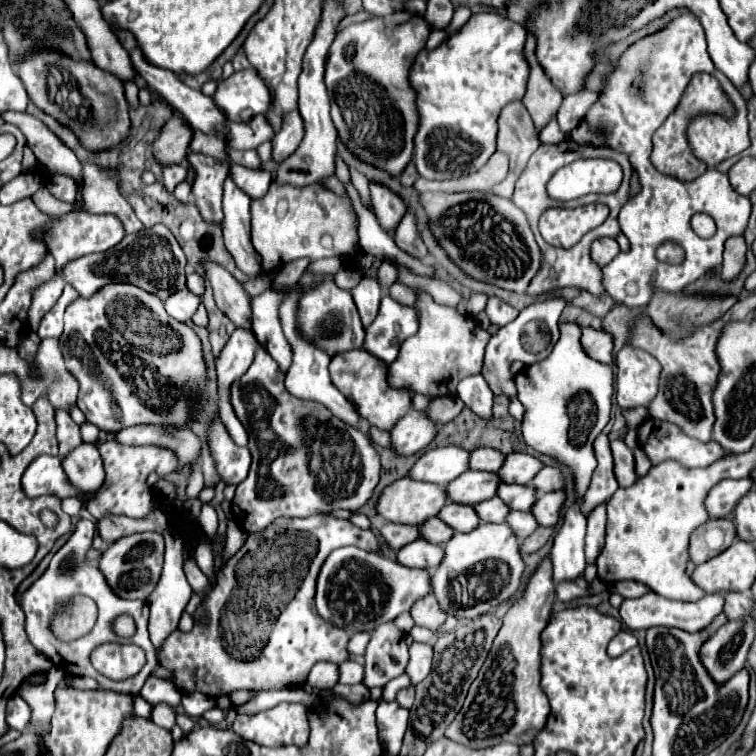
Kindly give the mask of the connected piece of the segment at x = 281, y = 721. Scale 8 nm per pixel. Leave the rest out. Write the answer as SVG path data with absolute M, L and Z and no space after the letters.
M280 703L256 715L236 715L232 729L236 735L266 747L306 747L310 735L306 707L298 703Z

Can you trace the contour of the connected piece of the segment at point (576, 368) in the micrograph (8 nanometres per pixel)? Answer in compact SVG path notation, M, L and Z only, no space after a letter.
M562 321L560 339L554 345L554 351L544 361L526 367L526 371L518 373L514 379L518 387L518 399L526 409L522 419L524 441L536 451L572 467L578 491L578 505L582 503L584 491L590 483L590 475L596 467L594 439L610 421L614 395L614 369L590 359L580 343L580 337L580 325Z

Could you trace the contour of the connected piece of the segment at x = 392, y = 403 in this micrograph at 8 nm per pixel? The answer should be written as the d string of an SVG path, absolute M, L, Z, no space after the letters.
M352 349L352 351L340 353L330 361L330 377L336 389L342 391L342 395L356 405L362 419L366 419L370 425L378 429L390 431L390 427L394 427L394 423L398 423L398 419L402 419L402 415L410 411L412 393L406 391L406 387L400 387L400 389L390 387L386 379L386 369L388 369L388 363L380 361L378 357L370 355L364 349Z

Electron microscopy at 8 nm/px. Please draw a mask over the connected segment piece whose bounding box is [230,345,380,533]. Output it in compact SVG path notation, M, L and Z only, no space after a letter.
M258 345L250 369L232 383L230 403L248 431L248 449L252 453L250 473L246 481L236 487L232 501L234 519L246 533L264 531L278 517L310 517L336 509L356 511L372 497L372 491L380 481L380 457L370 439L356 427L336 419L324 405L292 397L284 387L284 373L262 345Z

